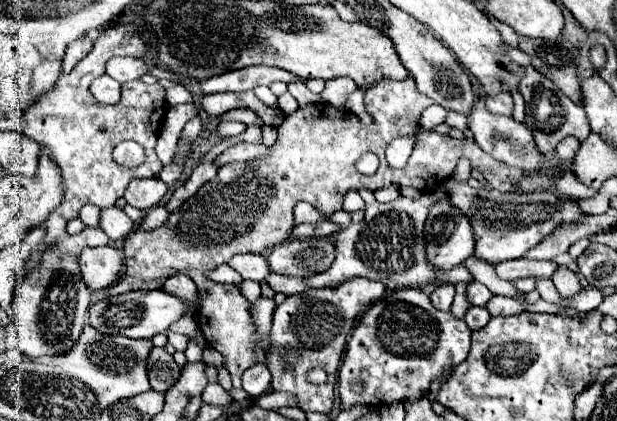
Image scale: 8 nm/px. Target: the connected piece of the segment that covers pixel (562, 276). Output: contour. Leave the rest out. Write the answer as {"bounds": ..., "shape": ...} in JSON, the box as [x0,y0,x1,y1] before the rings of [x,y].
{"bounds":[552,266,580,298],"shape":[[[558,266],[558,270],[552,274],[552,282],[558,288],[558,292],[566,298],[572,298],[580,292],[580,282],[576,272],[572,272],[568,266]]]}

